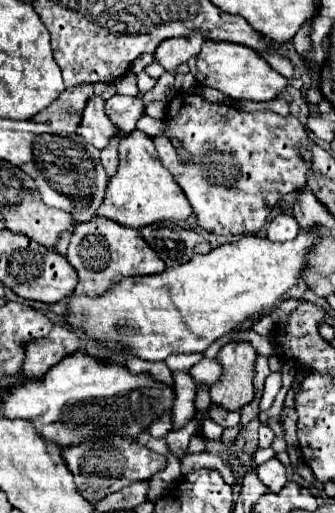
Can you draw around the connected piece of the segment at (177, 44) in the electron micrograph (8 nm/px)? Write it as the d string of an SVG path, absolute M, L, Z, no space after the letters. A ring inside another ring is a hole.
M193 32L187 38L179 36L179 38L167 38L165 42L161 42L161 46L155 52L157 62L167 70L167 72L175 72L179 64L187 62L189 58L197 56L203 44L203 34L201 32Z

